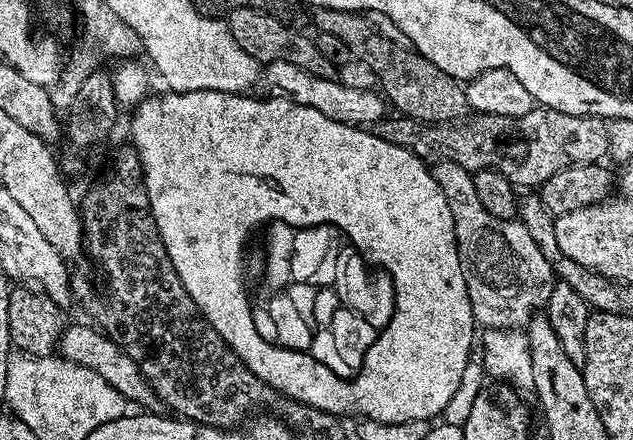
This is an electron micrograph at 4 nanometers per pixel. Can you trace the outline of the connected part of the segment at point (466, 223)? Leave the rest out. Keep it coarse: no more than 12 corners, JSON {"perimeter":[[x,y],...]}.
{"perimeter":[[433,172],[453,211],[476,326],[523,329],[557,278],[522,221],[473,174]]}

